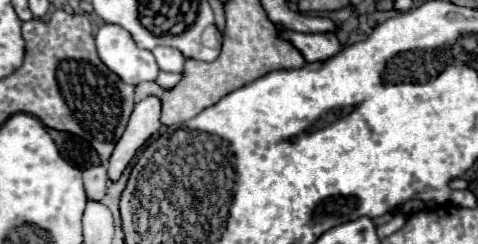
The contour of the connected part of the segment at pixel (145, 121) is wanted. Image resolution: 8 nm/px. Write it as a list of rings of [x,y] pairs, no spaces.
[[[149,96],[149,98],[141,100],[139,104],[135,104],[129,124],[127,124],[123,136],[119,138],[119,142],[115,144],[115,150],[109,158],[109,178],[113,182],[117,182],[121,178],[123,170],[127,168],[127,164],[135,156],[135,152],[153,134],[159,132],[159,128],[161,128],[159,114],[161,114],[161,102],[155,96]]]

